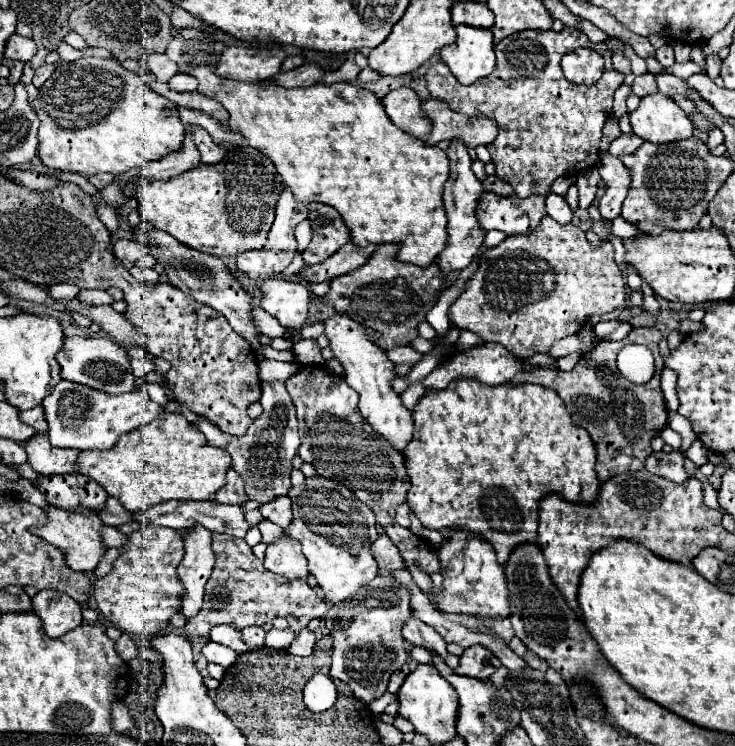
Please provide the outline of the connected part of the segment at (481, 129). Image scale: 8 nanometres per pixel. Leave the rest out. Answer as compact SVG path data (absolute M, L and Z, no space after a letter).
M428 99L422 109L428 113L428 117L434 121L432 133L428 137L428 145L436 145L438 141L450 141L454 137L460 137L466 147L474 149L478 145L488 145L498 135L498 123L492 121L492 117L466 117L458 111L454 111L446 101L442 99Z

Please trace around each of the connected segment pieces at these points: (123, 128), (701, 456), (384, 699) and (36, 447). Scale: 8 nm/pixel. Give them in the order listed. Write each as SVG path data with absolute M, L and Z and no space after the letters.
M116 59L62 61L40 87L34 107L40 117L38 157L54 171L126 173L178 151L186 137L178 105L152 91L138 73L124 69Z
M696 439L688 449L686 449L686 457L688 459L692 459L696 465L704 465L706 461L708 461L708 457L706 457L706 447Z
M384 693L380 699L376 699L372 705L370 705L370 709L372 709L372 713L382 713L390 703L394 703L394 701L398 701L398 695L392 695L392 693Z
M36 433L32 439L22 443L24 451L28 453L28 463L40 473L40 475L64 475L64 473L76 473L76 457L80 451L72 449L56 449L48 443L48 435Z

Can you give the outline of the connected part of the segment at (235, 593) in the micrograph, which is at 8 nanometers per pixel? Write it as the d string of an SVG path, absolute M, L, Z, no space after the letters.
M212 533L212 549L216 555L216 565L214 565L214 571L210 577L210 597L204 599L204 609L214 611L214 613L224 613L224 621L218 621L218 623L228 623L236 629L244 629L250 625L262 627L262 625L270 623L274 617L286 617L290 621L290 627L298 631L298 629L306 627L312 619L316 619L324 613L324 607L326 607L324 599L318 597L318 593L306 581L302 581L302 579L288 581L284 575L278 575L278 573L264 569L262 559L258 559L252 553L250 545L244 539Z

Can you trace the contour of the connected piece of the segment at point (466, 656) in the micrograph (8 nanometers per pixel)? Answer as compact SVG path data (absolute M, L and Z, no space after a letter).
M472 645L472 647L464 649L464 653L460 657L460 667L456 669L456 673L468 675L468 677L478 677L478 679L488 679L500 665L502 665L500 659L488 647Z

